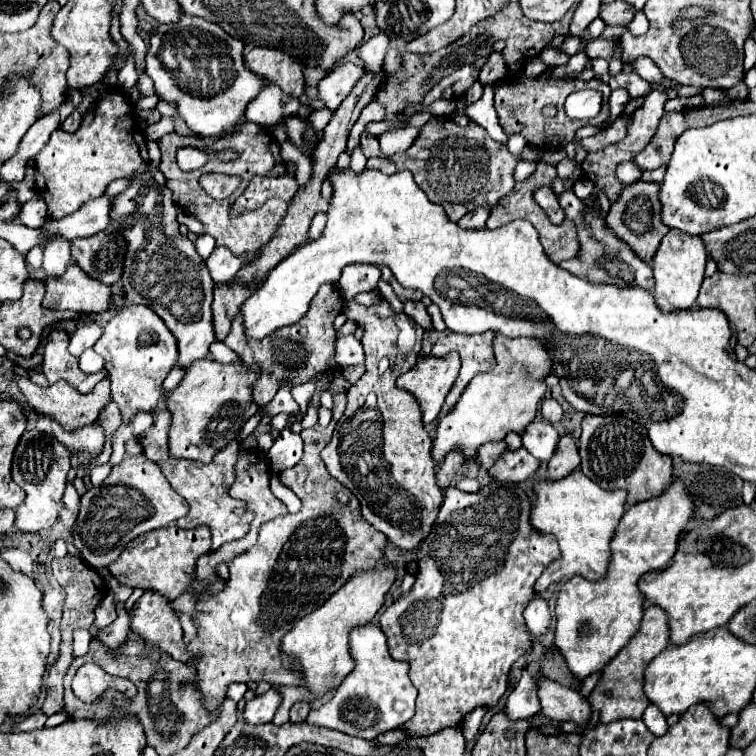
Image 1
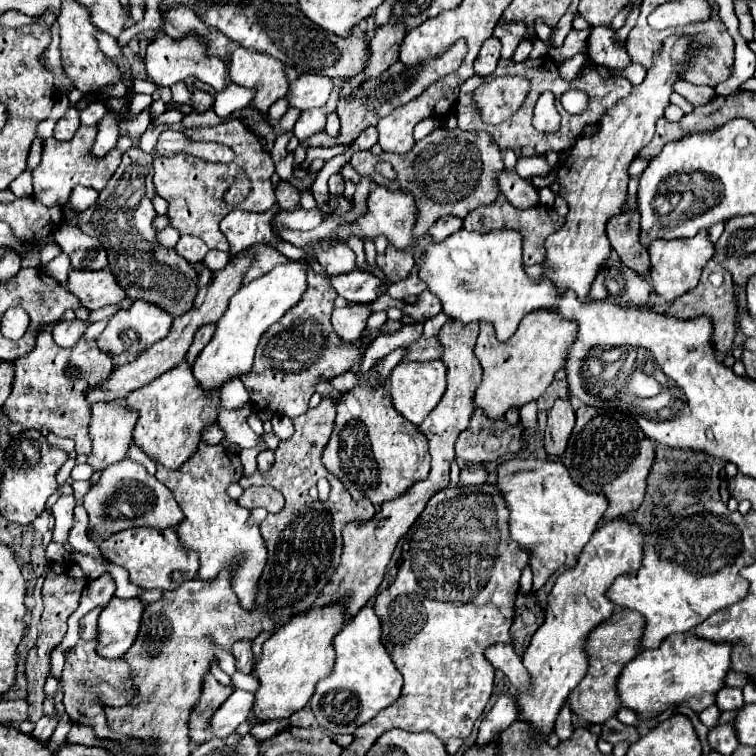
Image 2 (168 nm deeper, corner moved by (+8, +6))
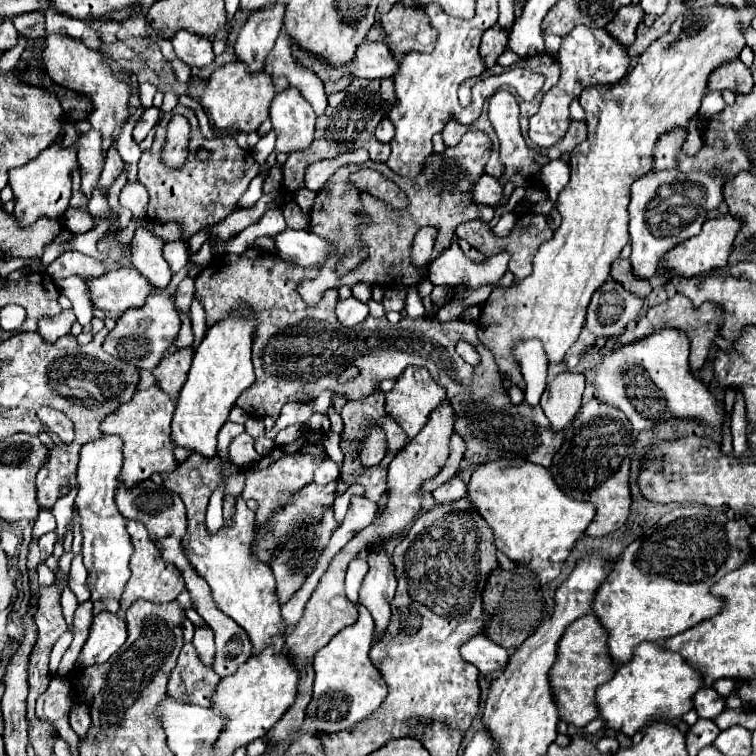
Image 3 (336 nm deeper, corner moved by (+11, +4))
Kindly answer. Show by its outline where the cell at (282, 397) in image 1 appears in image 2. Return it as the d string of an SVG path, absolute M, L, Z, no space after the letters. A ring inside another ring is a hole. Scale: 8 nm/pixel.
M222 409L218 413L218 425L226 433L226 441L236 443L240 449L252 449L260 441L260 437L248 427L248 415L244 411Z

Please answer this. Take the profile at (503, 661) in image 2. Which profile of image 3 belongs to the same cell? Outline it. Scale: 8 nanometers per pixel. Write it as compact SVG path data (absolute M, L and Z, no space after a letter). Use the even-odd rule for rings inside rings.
M475 635L473 639L469 639L469 643L463 643L461 657L467 663L473 663L481 673L499 671L509 661L509 653L485 635Z

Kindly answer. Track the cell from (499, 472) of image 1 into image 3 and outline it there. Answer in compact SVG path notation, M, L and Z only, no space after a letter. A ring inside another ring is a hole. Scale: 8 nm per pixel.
M453 477L449 483L437 487L433 491L433 499L439 503L439 505L445 505L445 503L451 503L451 501L457 501L457 499L463 499L467 493L467 485L459 479L459 477Z

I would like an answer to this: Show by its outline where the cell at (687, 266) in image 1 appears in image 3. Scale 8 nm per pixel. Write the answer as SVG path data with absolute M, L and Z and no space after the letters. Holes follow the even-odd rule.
M723 215L723 217L715 217L715 219L707 219L703 223L703 229L697 237L687 239L685 243L673 247L669 253L665 253L663 261L661 261L661 275L667 281L667 271L675 271L683 277L695 277L695 275L703 275L715 269L725 269L727 267L727 259L731 255L731 247L733 247L733 239L737 237L737 231L743 227L741 219L733 217L733 215Z

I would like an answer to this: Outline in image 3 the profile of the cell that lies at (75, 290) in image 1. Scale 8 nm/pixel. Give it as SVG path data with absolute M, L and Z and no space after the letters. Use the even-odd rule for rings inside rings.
M121 267L109 271L97 279L89 279L91 299L97 309L113 315L121 315L127 309L137 309L145 305L147 295L153 291L149 279L145 279L133 267Z

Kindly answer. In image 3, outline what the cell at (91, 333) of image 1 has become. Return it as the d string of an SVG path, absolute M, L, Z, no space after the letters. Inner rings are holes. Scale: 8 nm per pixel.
M61 311L61 315L57 315L57 317L45 317L45 319L41 319L41 323L37 327L37 333L47 343L55 343L59 337L63 337L63 335L67 335L71 331L71 325L75 321L77 319L75 319L73 311Z

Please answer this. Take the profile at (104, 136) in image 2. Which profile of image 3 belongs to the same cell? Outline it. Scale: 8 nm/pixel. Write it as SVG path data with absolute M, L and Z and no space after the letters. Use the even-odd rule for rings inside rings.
M81 133L77 139L77 161L81 167L81 193L91 199L91 193L99 181L101 169L105 165L105 155L101 151L101 133Z

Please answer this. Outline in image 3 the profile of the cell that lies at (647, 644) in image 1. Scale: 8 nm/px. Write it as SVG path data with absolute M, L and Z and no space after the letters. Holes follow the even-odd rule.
M593 613L575 619L573 625L565 629L561 643L557 645L557 663L549 671L549 683L553 687L553 697L559 707L559 719L565 723L573 723L579 729L597 717L599 711L595 705L595 689L607 683L615 673L615 665L609 659L605 633L607 631L601 627L599 619Z

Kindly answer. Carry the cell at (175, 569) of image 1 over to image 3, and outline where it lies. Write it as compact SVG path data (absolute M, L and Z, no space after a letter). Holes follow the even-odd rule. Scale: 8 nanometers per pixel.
M127 521L127 533L129 533L131 543L133 543L133 555L131 555L131 561L129 561L131 579L129 579L129 583L123 591L123 597L121 597L121 613L125 613L137 599L145 599L145 601L151 601L151 603L173 601L185 589L181 571L161 559L161 553L157 549L157 545L153 545L151 539L147 537L147 529L145 529L143 523Z

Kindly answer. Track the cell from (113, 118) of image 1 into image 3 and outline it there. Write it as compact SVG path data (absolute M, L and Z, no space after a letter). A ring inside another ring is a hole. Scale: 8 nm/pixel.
M51 145L45 151L41 151L37 159L31 159L23 167L9 171L9 185L13 189L13 199L15 199L13 217L21 227L29 227L41 217L49 217L49 219L63 217L63 213L69 209L69 199L71 199L69 171L75 167L79 167L75 145L65 149L61 149L59 145Z

